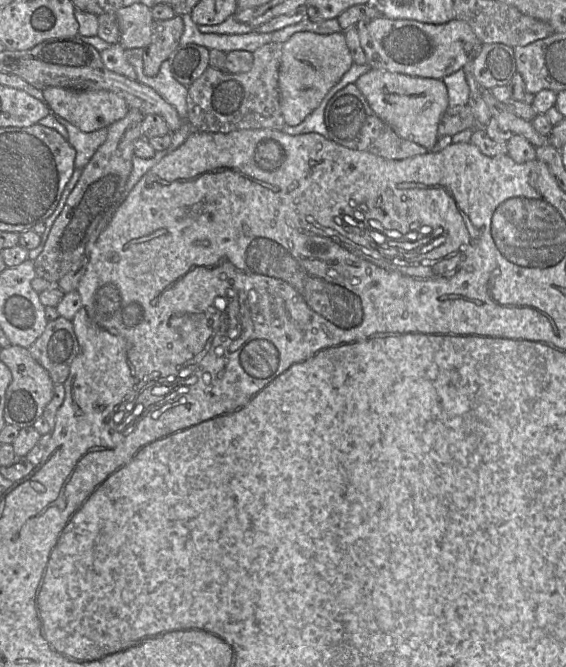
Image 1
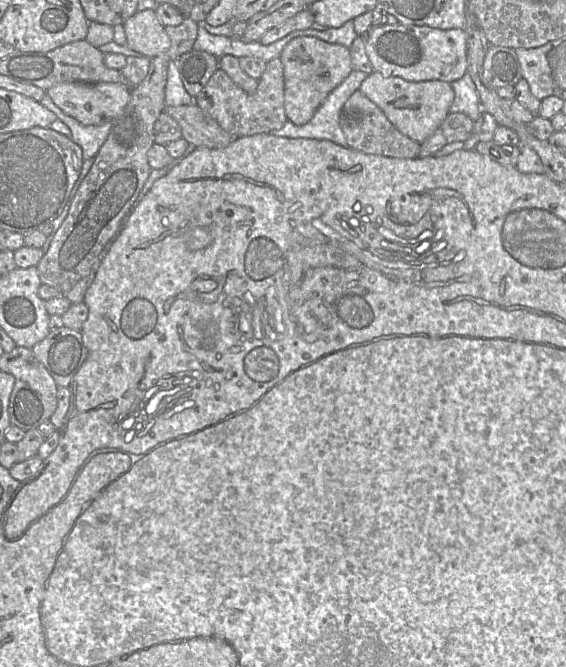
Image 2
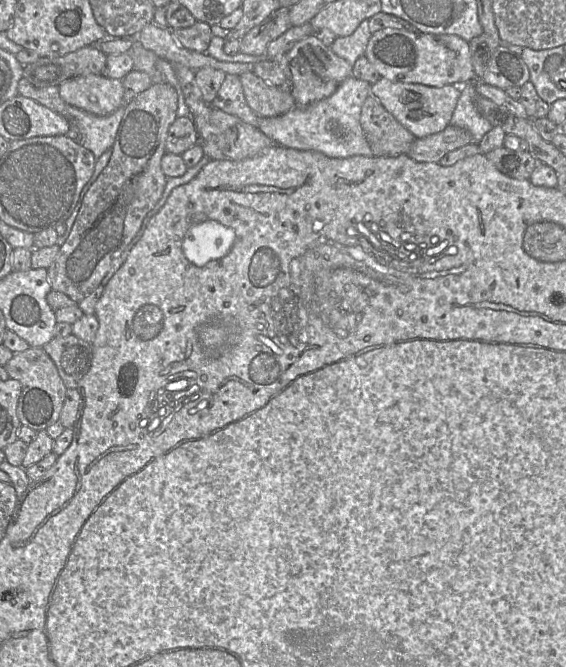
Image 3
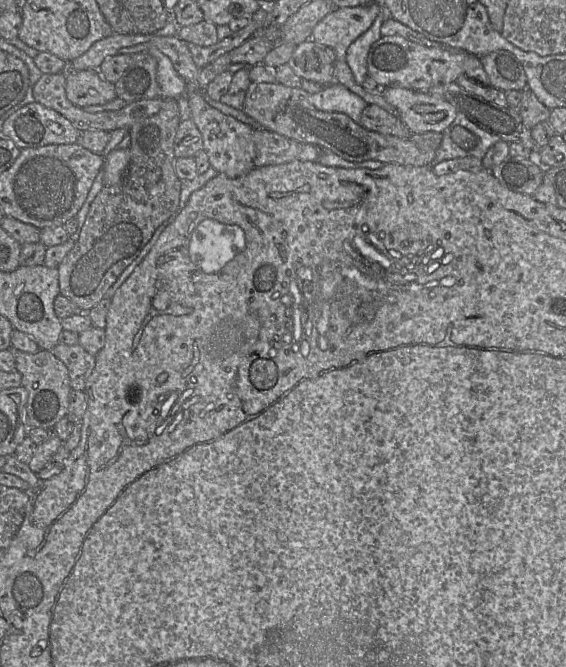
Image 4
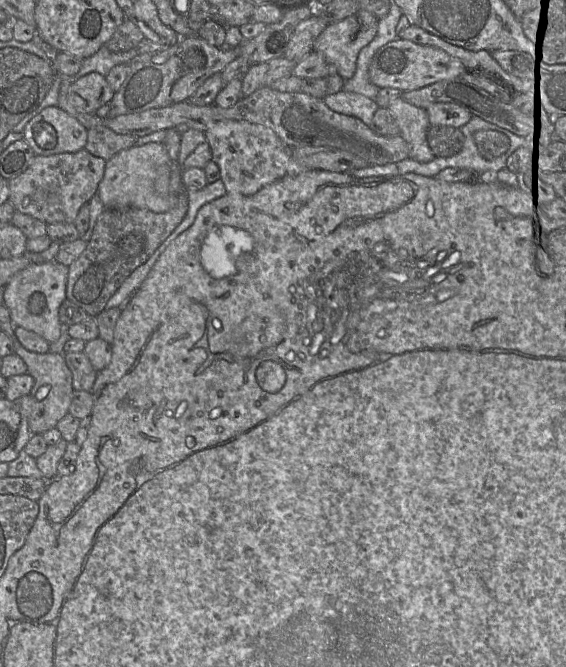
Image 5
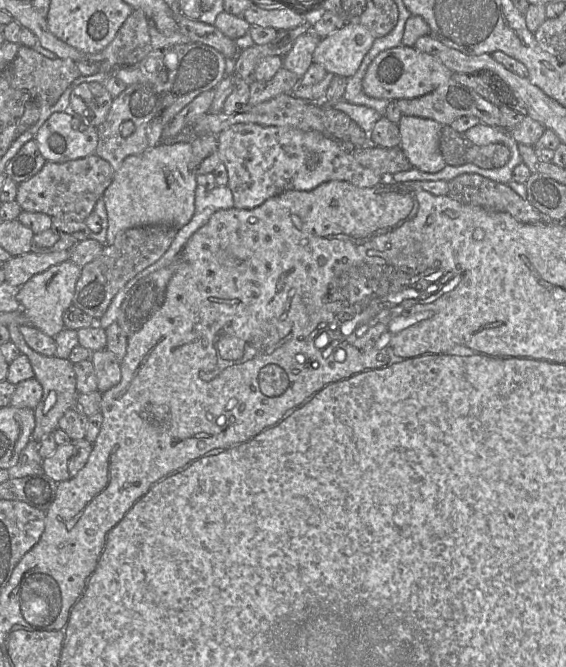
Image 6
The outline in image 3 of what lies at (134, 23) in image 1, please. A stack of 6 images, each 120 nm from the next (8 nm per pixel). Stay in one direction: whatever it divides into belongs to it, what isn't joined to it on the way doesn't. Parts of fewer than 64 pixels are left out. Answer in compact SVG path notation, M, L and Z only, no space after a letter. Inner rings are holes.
M156 23L147 24L137 35L141 45L160 58L171 63L180 63L193 70L211 67L225 74L241 75L252 72L255 63L220 61L206 53L199 53L182 47L174 38L170 28L162 28Z

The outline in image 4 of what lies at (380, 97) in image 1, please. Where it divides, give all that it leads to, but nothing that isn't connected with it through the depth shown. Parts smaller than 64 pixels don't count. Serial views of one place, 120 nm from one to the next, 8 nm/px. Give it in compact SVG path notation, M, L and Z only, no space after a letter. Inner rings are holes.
M390 87L383 96L397 109L397 115L413 134L429 131L443 133L458 113L445 99L426 91Z

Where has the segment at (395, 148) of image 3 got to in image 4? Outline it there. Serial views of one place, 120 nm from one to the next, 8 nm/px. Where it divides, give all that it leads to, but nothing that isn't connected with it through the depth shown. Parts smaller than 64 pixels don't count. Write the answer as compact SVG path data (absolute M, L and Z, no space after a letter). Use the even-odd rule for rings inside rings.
M369 104L363 111L360 124L368 130L400 138L411 138L413 133L397 114L390 113L376 104Z

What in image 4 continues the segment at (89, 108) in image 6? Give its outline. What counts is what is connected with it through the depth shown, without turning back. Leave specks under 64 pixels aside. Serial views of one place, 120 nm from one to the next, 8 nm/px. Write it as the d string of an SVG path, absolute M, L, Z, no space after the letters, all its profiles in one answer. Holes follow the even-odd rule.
M99 70L73 71L66 76L65 92L77 107L104 105L116 96L115 85L105 80Z

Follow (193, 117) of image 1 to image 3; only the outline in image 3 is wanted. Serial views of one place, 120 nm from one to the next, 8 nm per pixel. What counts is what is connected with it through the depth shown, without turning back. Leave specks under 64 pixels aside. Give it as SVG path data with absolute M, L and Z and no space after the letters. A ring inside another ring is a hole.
M226 74L217 96L210 105L257 128L261 118L266 118L258 116L249 107L238 75Z

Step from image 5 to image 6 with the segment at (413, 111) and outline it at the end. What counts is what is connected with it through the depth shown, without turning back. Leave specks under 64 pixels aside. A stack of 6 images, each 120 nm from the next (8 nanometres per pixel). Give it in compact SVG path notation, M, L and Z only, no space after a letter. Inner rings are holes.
M402 115L398 128L400 147L412 167L436 173L447 165L440 151L443 125L433 119Z

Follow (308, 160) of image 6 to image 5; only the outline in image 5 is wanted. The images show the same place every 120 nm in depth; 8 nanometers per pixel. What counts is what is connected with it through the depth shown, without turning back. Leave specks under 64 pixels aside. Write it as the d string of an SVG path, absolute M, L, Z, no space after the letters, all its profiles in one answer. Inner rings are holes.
M226 119L214 122L204 134L211 149L211 160L220 169L220 179L227 192L253 195L286 176L311 170L293 158L293 147L287 146L272 129L262 124Z

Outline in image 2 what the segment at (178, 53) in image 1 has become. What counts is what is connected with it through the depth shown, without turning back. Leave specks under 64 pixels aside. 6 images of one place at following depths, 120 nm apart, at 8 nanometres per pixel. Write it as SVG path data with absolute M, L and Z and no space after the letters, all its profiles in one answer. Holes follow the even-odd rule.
M192 49L175 60L187 92L196 97L219 68L219 59L205 51Z

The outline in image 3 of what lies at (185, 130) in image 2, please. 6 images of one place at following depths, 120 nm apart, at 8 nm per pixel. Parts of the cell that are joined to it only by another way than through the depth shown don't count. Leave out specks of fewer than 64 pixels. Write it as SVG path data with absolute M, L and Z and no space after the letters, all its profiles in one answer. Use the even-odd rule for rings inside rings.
M212 106L210 117L196 116L192 120L199 138L198 144L208 159L241 160L253 157L264 149L276 144L259 128Z

